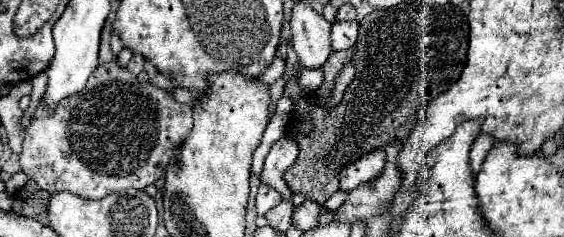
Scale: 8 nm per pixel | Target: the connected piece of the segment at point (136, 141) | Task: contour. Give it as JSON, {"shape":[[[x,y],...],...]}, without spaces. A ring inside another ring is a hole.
{"shape":[[[111,60],[99,64],[87,80],[87,86],[79,94],[59,102],[51,114],[43,106],[37,106],[25,132],[19,162],[21,170],[49,194],[67,190],[83,198],[105,198],[111,192],[127,188],[143,190],[157,178],[163,178],[167,164],[175,156],[175,148],[189,136],[191,128],[193,108],[189,104],[179,104],[169,92],[151,82],[139,82],[135,74],[119,66],[117,60]]]}

